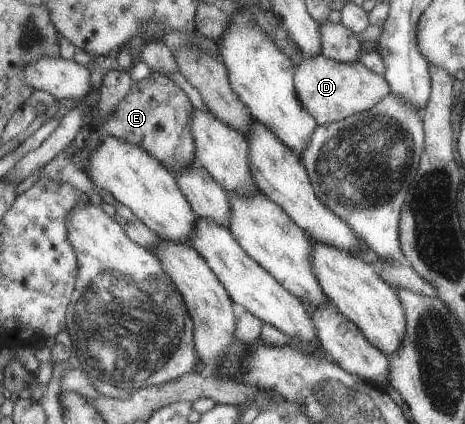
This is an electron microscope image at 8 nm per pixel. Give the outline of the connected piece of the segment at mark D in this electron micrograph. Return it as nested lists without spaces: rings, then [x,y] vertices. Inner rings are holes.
[[[321,53],[296,65],[294,89],[302,105],[317,121],[317,125],[333,124],[352,115],[366,112],[390,93],[392,87],[382,75],[377,75],[358,63],[338,63]]]

